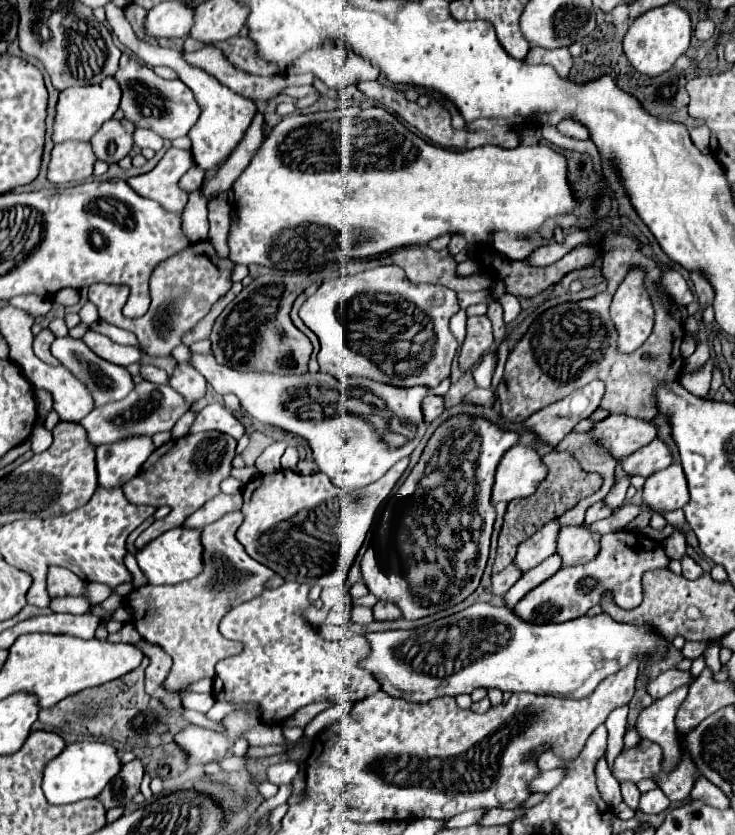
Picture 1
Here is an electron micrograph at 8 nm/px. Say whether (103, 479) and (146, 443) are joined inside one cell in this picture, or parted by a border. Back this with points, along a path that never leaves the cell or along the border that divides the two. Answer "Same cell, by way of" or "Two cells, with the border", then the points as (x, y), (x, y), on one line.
Same cell, by way of (110, 464), (124, 467)

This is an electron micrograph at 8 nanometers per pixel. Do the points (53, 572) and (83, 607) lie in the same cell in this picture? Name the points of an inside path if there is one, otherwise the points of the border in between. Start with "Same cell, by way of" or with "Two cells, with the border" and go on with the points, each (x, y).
Two cells, with the border (52, 598), (69, 596), (87, 596)

